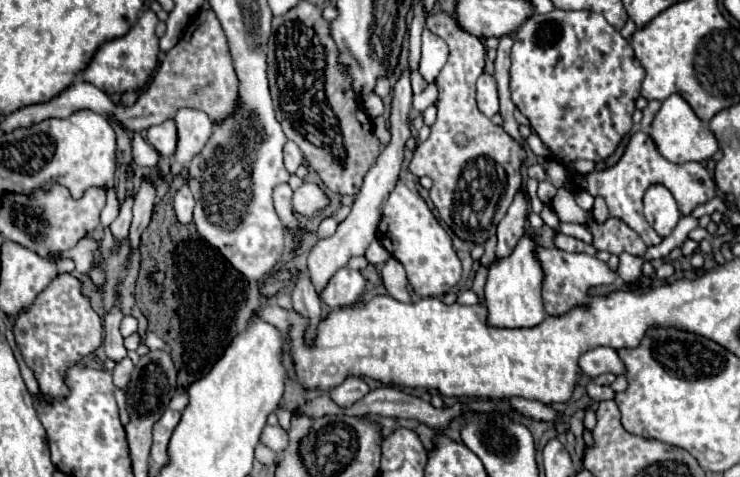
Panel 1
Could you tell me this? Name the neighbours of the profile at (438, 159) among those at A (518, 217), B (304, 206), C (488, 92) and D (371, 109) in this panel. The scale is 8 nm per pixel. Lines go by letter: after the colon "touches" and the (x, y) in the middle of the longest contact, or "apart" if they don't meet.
A: touches (506, 211)
B: apart
C: touches (476, 101)
D: apart

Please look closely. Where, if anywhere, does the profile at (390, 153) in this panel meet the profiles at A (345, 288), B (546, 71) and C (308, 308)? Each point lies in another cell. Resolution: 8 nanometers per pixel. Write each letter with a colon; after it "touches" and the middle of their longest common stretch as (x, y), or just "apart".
A: touches (331, 277)
B: apart
C: touches (312, 284)

